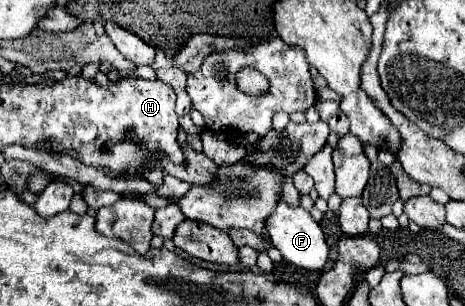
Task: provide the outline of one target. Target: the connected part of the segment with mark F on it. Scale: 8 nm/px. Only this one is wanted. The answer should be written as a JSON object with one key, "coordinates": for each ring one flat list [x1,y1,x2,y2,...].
{"coordinates":[[283,200,279,202,277,210,267,218,267,234,273,242,273,246,283,254,283,258,287,262,291,262,297,268,305,268,305,270,321,270,327,262,329,256,329,248,325,242,325,234,319,228,319,224,311,218,311,214,307,210,299,208,289,208]]}

